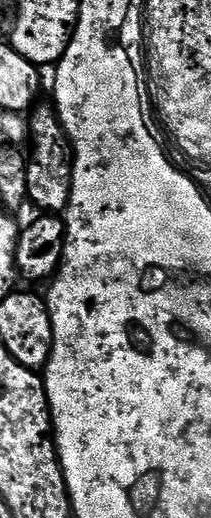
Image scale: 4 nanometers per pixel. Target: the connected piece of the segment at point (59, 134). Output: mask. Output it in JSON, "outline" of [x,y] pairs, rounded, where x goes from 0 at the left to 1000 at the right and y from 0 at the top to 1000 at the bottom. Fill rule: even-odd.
{"outline":[[[180,201],[128,226],[128,280],[156,290],[128,295],[128,376],[152,394],[175,394],[199,413],[303,413],[327,400],[341,361],[346,330],[346,284],[327,276],[327,264],[289,243],[289,228],[270,224],[270,212],[246,201]]]}

